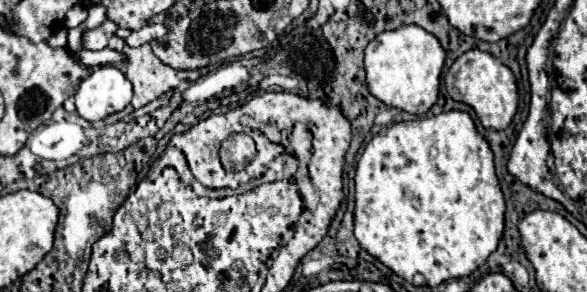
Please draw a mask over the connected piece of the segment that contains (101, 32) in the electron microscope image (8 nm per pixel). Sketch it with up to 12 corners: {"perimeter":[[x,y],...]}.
{"perimeter":[[106,20],[94,30],[82,32],[84,50],[102,50],[118,26]]}

